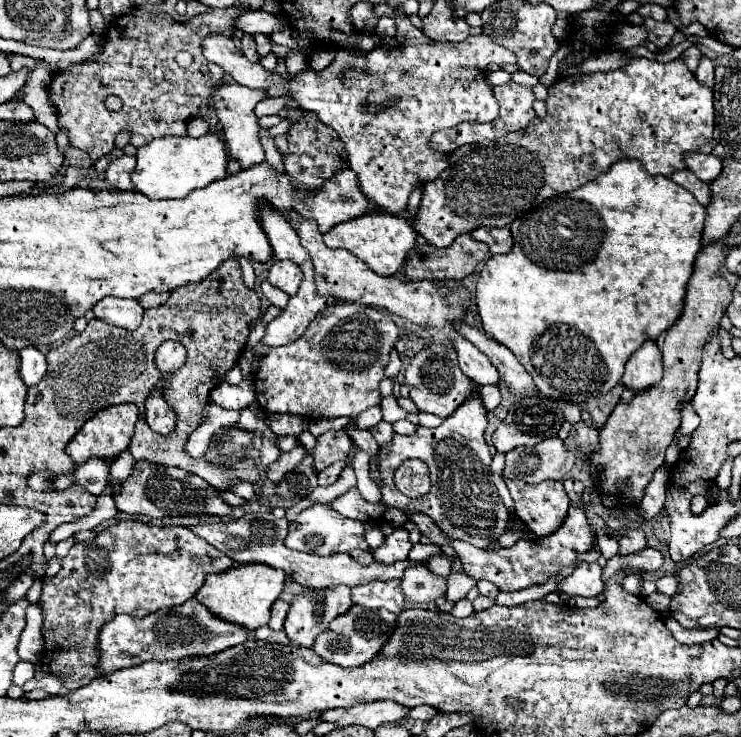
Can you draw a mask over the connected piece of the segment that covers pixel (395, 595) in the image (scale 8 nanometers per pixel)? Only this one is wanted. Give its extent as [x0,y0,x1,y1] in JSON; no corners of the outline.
[352,580,404,614]

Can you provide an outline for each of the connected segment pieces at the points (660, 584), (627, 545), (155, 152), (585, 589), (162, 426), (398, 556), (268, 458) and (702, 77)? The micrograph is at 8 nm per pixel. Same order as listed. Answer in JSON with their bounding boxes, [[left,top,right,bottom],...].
[[656,576,676,596],[620,526,646,554],[130,134,228,198],[557,562,604,596],[146,392,176,434],[374,526,412,564],[260,436,280,467],[696,58,714,88]]

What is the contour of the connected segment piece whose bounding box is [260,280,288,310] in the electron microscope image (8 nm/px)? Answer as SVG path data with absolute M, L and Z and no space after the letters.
M264 280L264 282L260 284L260 288L262 288L262 294L264 294L274 306L278 306L278 308L284 310L284 306L286 306L286 302L288 302L288 294L284 294L284 290L272 286L268 280Z

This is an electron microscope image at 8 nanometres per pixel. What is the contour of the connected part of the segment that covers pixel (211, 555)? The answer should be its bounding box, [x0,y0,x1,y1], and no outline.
[40,520,234,690]

